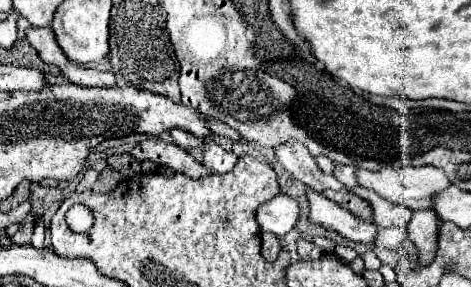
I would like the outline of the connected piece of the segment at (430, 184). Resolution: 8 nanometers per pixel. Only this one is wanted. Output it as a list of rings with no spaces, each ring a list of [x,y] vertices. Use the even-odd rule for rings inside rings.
[[[387,166],[387,168],[381,168],[379,172],[357,170],[357,180],[363,188],[369,188],[395,204],[407,206],[409,210],[429,208],[433,204],[433,194],[451,186],[451,180],[445,176],[445,172],[435,166],[419,166],[419,168],[415,168],[415,166],[399,166],[399,168]]]

